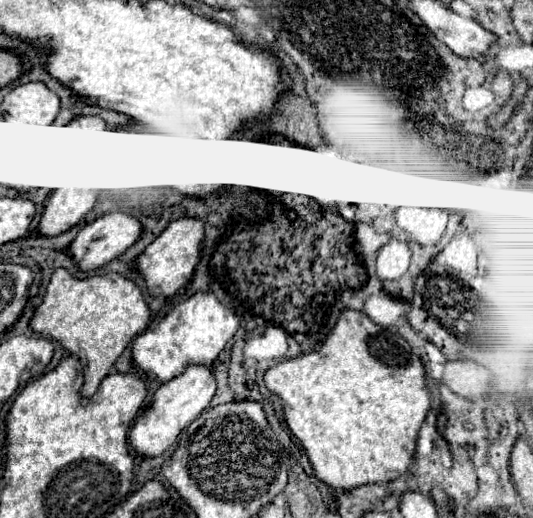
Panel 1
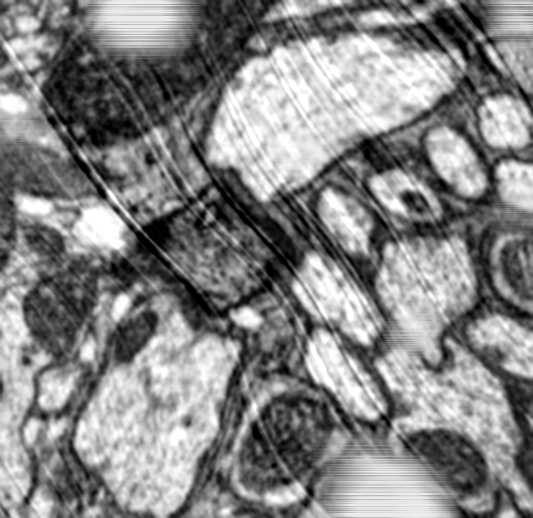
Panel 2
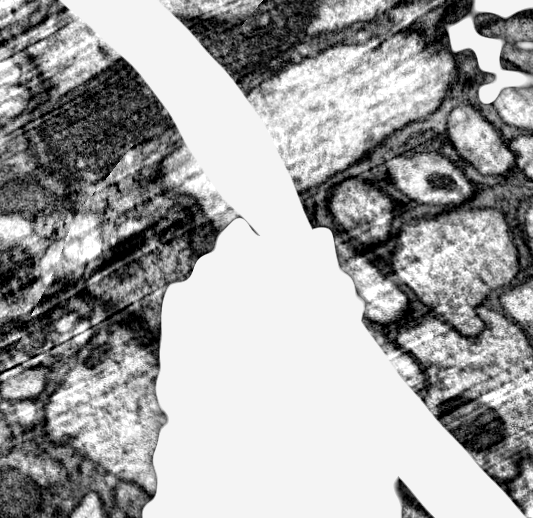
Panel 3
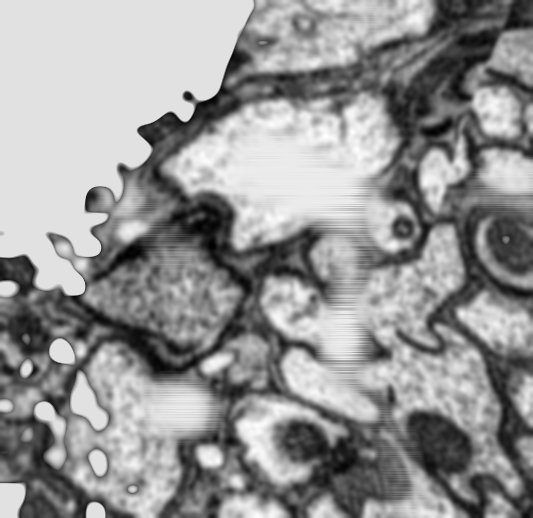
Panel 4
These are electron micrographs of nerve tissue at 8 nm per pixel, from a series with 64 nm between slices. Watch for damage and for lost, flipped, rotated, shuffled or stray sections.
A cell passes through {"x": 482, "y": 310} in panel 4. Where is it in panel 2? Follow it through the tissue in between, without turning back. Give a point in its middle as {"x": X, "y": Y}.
{"x": 518, "y": 351}

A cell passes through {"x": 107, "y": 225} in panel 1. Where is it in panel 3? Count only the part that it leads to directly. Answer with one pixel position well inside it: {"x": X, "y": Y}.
{"x": 429, "y": 178}

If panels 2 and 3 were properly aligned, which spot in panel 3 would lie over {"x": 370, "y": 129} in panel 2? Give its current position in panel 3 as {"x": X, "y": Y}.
{"x": 406, "y": 121}

